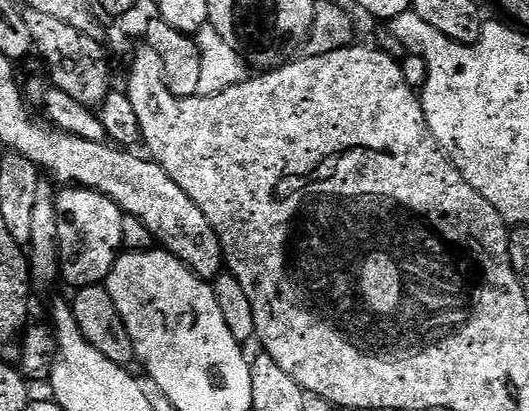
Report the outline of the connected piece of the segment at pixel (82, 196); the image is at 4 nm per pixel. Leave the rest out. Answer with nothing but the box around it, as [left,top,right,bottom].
[56,186,122,289]

